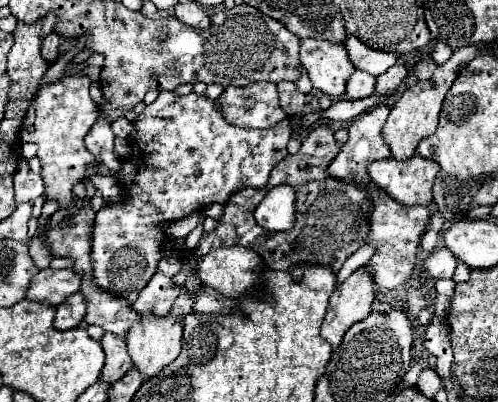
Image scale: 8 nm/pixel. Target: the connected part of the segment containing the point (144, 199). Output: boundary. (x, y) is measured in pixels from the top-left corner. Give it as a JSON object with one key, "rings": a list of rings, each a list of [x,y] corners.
{"rings":[[[160,92],[160,96],[142,110],[134,126],[138,134],[132,142],[132,148],[138,158],[122,160],[122,172],[114,174],[114,178],[124,188],[124,202],[104,206],[96,214],[92,234],[94,282],[106,292],[126,298],[128,306],[136,302],[140,290],[150,282],[162,258],[162,254],[158,252],[160,238],[164,236],[160,224],[188,216],[192,212],[200,212],[212,202],[224,204],[230,194],[240,190],[242,186],[262,188],[268,182],[270,170],[288,156],[286,144],[292,136],[290,120],[282,120],[278,126],[268,130],[230,126],[226,120],[222,120],[222,112],[214,106],[210,98],[196,96],[194,92],[190,92],[188,96],[178,96],[176,92]]]}

